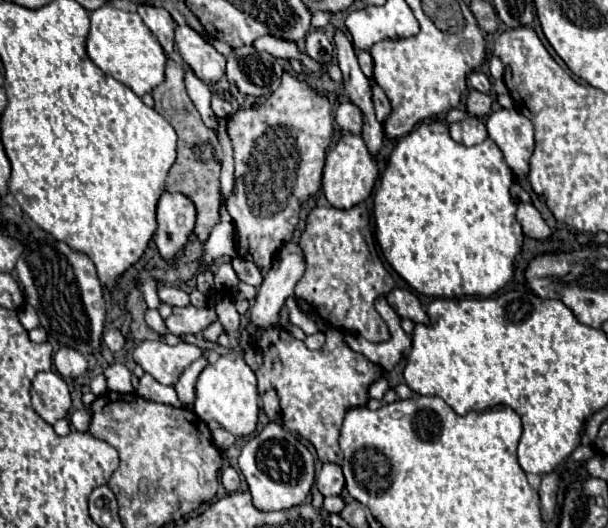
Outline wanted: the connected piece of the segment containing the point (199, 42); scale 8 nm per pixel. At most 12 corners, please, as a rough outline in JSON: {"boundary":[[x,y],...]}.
{"boundary":[[188,25],[175,43],[193,73],[213,85],[225,75],[227,57]]}

